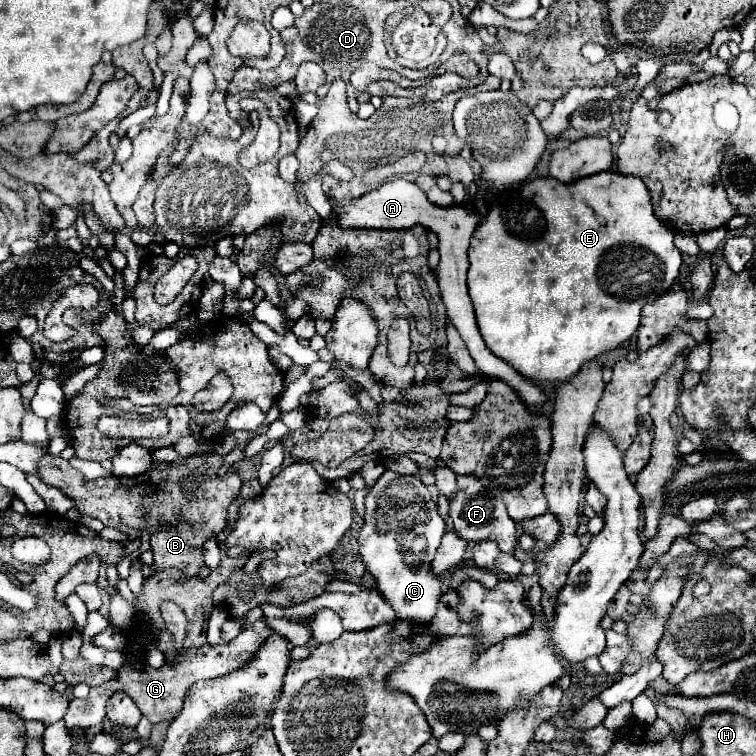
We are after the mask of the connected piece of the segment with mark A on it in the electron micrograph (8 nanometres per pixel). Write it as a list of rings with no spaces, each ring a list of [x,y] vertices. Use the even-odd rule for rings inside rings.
[[[395,179],[395,181],[387,181],[383,183],[379,189],[353,199],[349,203],[349,211],[341,211],[339,213],[339,225],[341,227],[361,227],[361,229],[409,229],[411,221],[435,231],[439,235],[439,253],[441,253],[441,263],[435,269],[437,275],[437,283],[439,283],[439,291],[441,291],[441,299],[447,307],[447,315],[449,321],[457,327],[461,339],[465,341],[473,361],[477,363],[477,367],[481,369],[481,373],[485,377],[493,377],[493,379],[501,379],[507,381],[515,391],[519,391],[521,399],[529,405],[529,407],[541,407],[545,403],[545,395],[539,387],[531,385],[523,375],[519,375],[511,365],[503,363],[503,359],[495,357],[483,343],[483,337],[477,329],[475,323],[475,311],[467,293],[467,283],[465,283],[465,275],[469,269],[469,259],[467,259],[467,249],[469,249],[469,239],[471,233],[475,231],[477,223],[479,223],[479,215],[477,213],[469,213],[465,207],[439,207],[433,205],[427,195],[411,181],[405,179]]]

